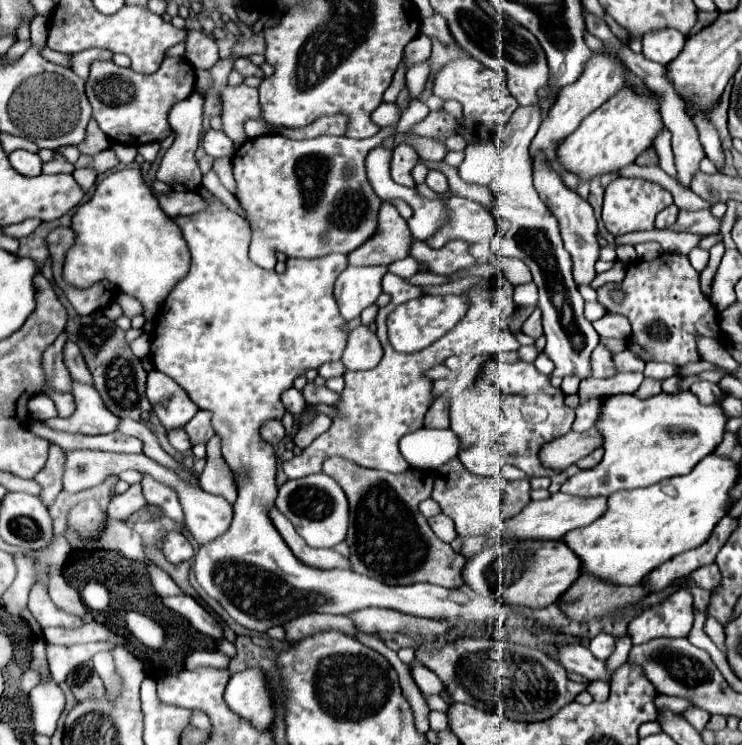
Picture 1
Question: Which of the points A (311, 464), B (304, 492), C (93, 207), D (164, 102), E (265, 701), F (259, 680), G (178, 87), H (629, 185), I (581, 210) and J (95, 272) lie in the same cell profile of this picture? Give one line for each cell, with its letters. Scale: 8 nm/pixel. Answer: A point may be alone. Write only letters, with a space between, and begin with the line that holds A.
A
B
C J
D G
E F
H
I

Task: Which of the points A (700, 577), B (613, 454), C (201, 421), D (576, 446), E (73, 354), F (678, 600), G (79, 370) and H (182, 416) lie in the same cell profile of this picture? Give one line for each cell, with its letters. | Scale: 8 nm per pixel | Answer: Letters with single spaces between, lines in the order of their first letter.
A
B
C
D
E G
F
H

